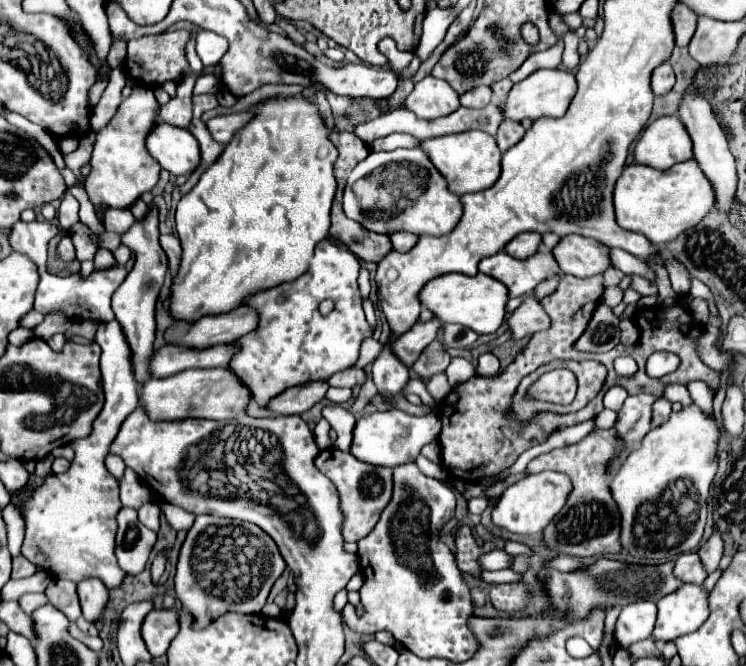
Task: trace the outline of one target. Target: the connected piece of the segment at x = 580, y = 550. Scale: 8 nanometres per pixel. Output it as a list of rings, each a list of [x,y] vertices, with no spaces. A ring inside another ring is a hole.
[[[615,428],[609,430],[597,430],[585,436],[581,442],[565,448],[555,448],[547,454],[541,454],[533,458],[525,474],[537,474],[543,470],[553,470],[569,476],[573,490],[569,492],[567,504],[563,510],[551,520],[551,524],[543,530],[543,542],[549,546],[549,550],[577,556],[577,558],[589,558],[589,556],[603,556],[611,552],[619,552],[621,544],[617,542],[619,534],[619,516],[617,506],[613,504],[609,486],[605,484],[605,466],[607,462],[617,456],[621,450],[621,442],[615,434]]]

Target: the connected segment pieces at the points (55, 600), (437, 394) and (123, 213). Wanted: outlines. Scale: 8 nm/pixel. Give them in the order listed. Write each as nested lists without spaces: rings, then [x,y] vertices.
[[[51,580],[45,590],[49,602],[61,610],[71,622],[75,622],[81,616],[81,604],[77,598],[75,582],[71,580]]]
[[[445,374],[433,376],[433,380],[427,380],[425,386],[427,386],[427,392],[429,392],[437,402],[441,402],[441,400],[451,392],[451,386],[449,386]]]
[[[129,208],[123,210],[105,210],[103,224],[108,232],[123,234],[131,228],[131,224],[135,222],[133,214]]]

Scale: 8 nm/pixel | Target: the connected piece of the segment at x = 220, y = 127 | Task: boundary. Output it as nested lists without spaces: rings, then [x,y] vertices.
[[[241,112],[241,114],[229,114],[229,116],[217,116],[205,122],[211,138],[219,144],[227,144],[233,138],[233,132],[237,132],[237,128],[243,128],[243,124],[247,124],[247,120],[253,116],[253,112]]]

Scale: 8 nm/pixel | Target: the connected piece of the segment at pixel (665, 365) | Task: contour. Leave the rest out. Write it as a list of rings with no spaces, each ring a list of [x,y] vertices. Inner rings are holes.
[[[660,351],[653,353],[646,362],[646,372],[652,378],[660,378],[674,372],[680,364],[677,355]]]

